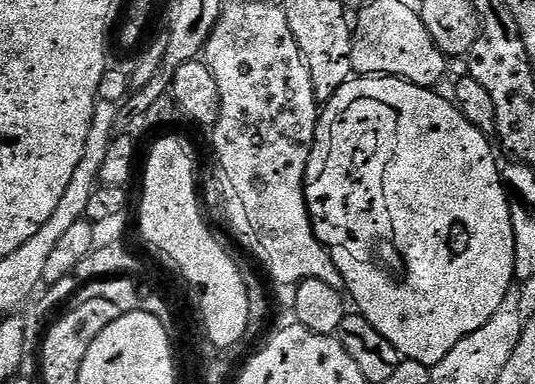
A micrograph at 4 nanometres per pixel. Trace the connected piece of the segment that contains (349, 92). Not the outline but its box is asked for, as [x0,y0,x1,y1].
[306,76,516,366]

